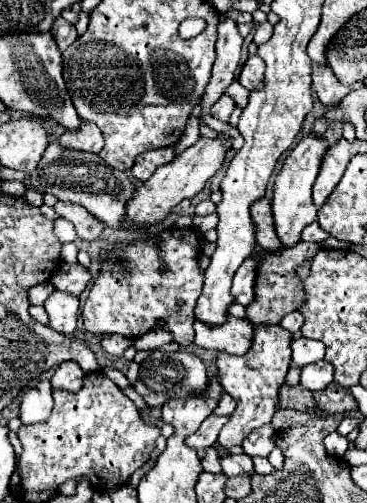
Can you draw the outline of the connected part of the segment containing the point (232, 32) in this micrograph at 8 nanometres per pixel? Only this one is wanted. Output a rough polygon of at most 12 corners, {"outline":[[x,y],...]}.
{"outline":[[229,17],[219,21],[217,59],[203,95],[201,121],[231,133],[241,149],[241,133],[209,115],[209,107],[231,85],[243,37]]}

